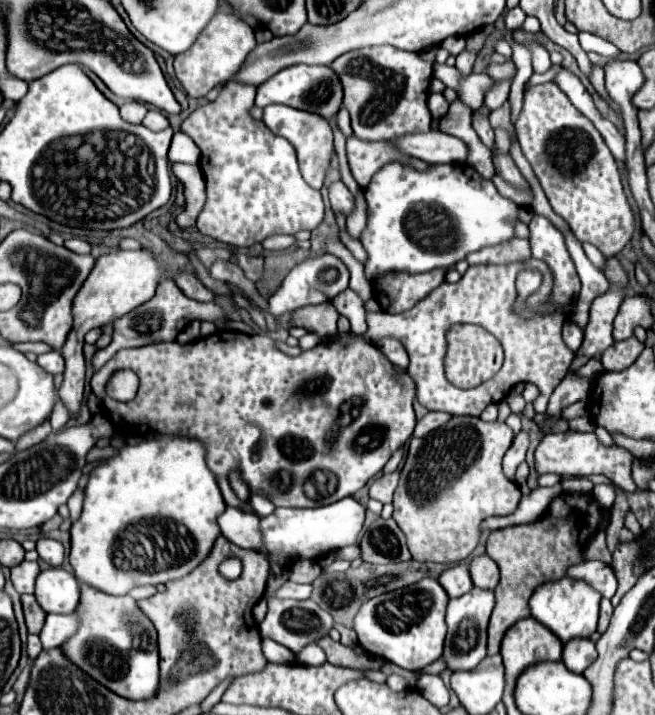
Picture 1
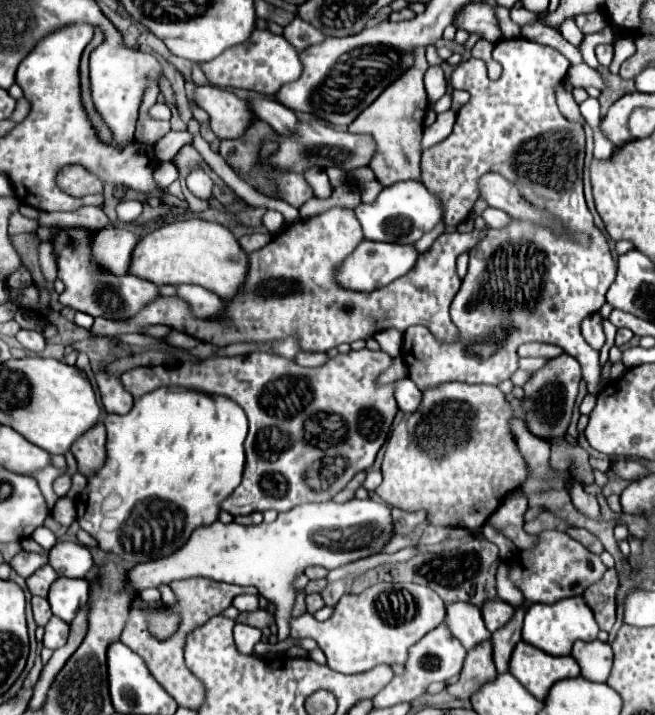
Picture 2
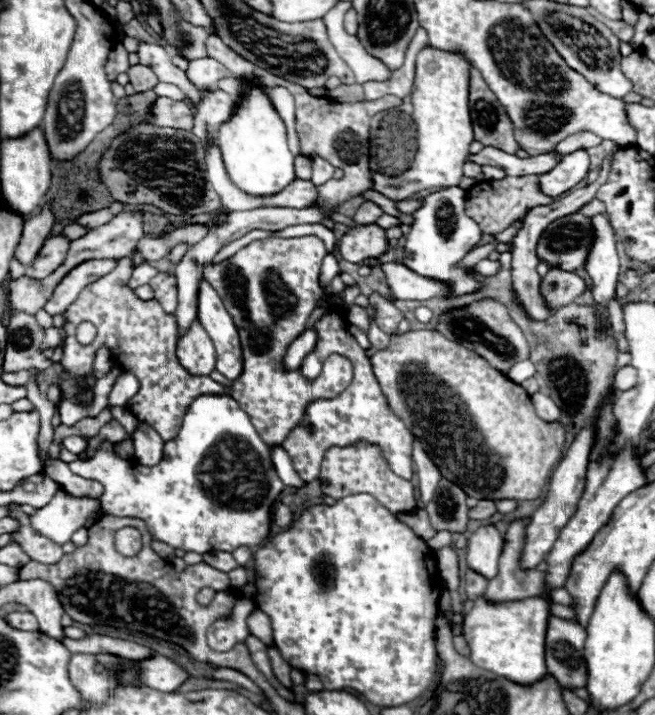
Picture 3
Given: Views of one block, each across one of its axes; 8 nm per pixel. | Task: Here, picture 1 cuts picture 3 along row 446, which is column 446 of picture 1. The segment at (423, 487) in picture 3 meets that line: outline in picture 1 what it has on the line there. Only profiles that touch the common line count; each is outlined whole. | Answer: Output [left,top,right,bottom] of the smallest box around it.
[414,412,452,438]

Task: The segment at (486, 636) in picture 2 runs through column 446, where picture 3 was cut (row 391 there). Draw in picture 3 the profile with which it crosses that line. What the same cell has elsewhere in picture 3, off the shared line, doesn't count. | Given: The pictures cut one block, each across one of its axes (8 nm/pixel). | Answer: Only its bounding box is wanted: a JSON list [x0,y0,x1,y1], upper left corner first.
[608,364,638,394]

